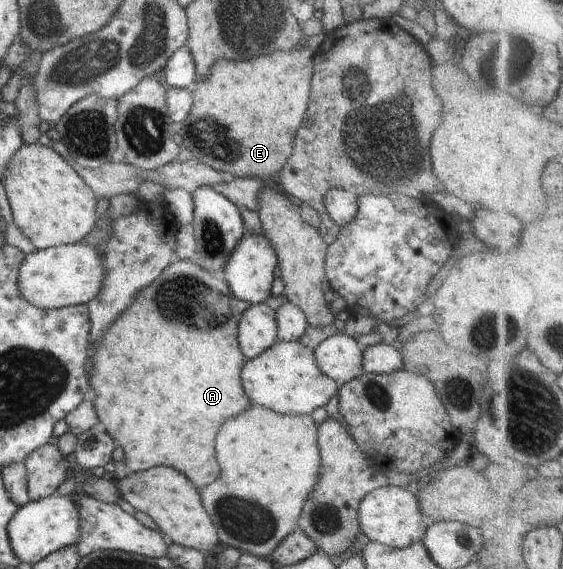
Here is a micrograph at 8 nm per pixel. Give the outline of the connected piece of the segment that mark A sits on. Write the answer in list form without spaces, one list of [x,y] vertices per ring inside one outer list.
[[[179,258],[162,270],[153,284],[143,287],[135,295],[131,306],[120,312],[119,316],[108,326],[108,330],[105,329],[104,333],[94,342],[94,349],[91,350],[88,360],[90,364],[90,397],[98,420],[105,426],[106,432],[112,436],[117,446],[123,448],[124,462],[128,471],[140,473],[156,466],[171,466],[187,476],[199,490],[203,486],[215,482],[215,478],[219,476],[219,464],[217,464],[215,448],[213,448],[217,430],[225,418],[241,414],[243,410],[247,410],[253,404],[242,387],[241,369],[247,358],[237,342],[238,322],[243,311],[249,305],[248,302],[238,299],[231,292],[229,285],[222,280],[222,277],[206,271],[194,259]]]

